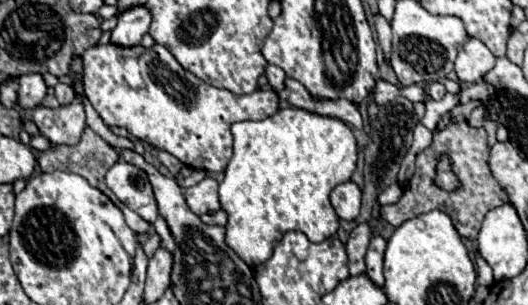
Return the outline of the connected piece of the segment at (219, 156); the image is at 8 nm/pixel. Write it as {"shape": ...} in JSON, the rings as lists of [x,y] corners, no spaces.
{"shape":[[[115,44],[87,48],[87,52],[83,52],[83,86],[85,96],[93,102],[93,108],[107,126],[127,128],[131,136],[155,148],[167,150],[191,168],[201,168],[207,172],[223,172],[227,168],[233,150],[233,136],[229,130],[233,122],[265,120],[279,110],[279,96],[275,92],[255,90],[253,94],[237,96],[229,90],[215,88],[197,78],[195,74],[187,72],[161,44],[155,44],[153,48],[145,50],[139,58],[125,58],[123,48]]]}

